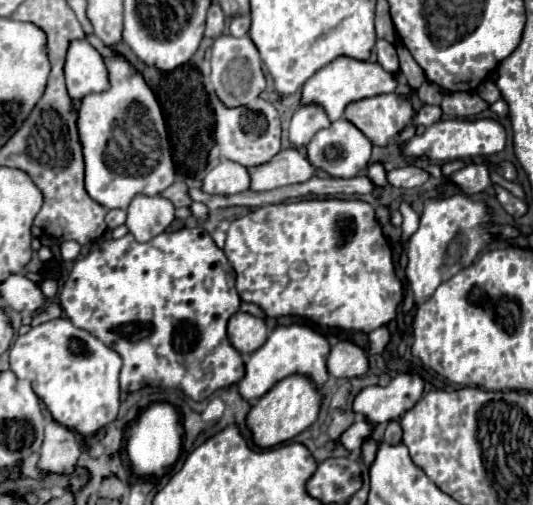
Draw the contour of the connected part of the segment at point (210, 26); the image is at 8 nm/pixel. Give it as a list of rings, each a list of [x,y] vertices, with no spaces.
[[[217,2],[211,4],[209,12],[207,12],[207,28],[205,28],[205,36],[207,38],[217,38],[223,34],[225,28],[225,14],[221,10],[221,6]]]

